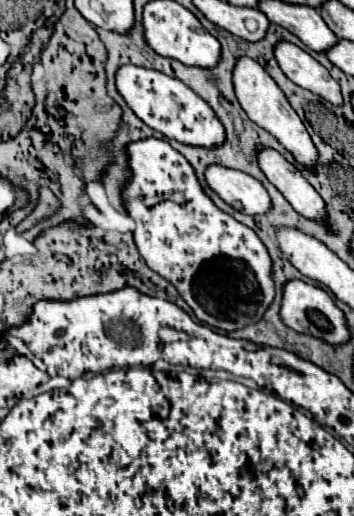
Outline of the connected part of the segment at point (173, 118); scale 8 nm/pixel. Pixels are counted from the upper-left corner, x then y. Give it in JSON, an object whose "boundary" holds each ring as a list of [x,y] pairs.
{"boundary":[[[121,65],[115,73],[115,83],[117,91],[131,107],[131,111],[151,129],[163,133],[167,139],[175,139],[185,145],[197,145],[197,147],[215,147],[223,143],[225,131],[219,119],[215,117],[213,109],[179,79],[169,77],[157,69]]]}

